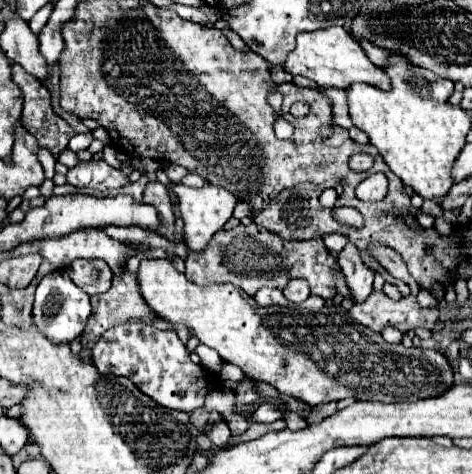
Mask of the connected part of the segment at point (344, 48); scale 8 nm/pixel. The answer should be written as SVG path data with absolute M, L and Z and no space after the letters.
M332 26L324 28L320 32L302 32L298 36L296 50L288 54L288 60L284 64L286 72L292 76L300 74L310 80L314 80L320 88L338 88L338 90L348 90L352 84L362 82L362 84L372 84L374 88L388 90L390 80L382 68L376 68L362 46L342 28L342 26Z

